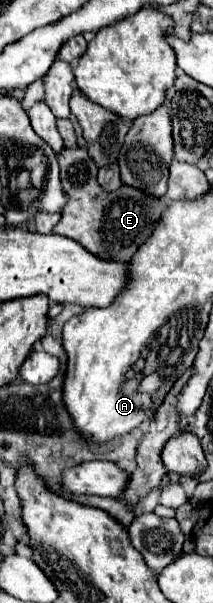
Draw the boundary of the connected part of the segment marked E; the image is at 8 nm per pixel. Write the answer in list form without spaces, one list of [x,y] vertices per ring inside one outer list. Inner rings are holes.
[[[83,146],[63,148],[57,154],[57,160],[61,168],[61,186],[69,200],[61,210],[61,220],[53,232],[79,242],[97,258],[127,262],[133,252],[137,252],[141,242],[153,232],[155,222],[165,210],[165,202],[149,198],[129,186],[121,186],[117,192],[105,192],[97,184],[97,166],[89,162],[89,154]]]

